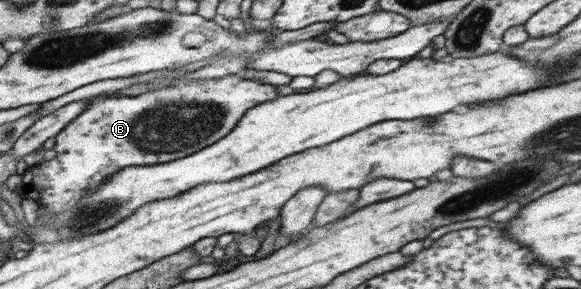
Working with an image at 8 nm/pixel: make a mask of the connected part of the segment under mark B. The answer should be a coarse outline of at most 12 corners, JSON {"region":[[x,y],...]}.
{"region":[[239,73],[95,97],[28,168],[53,227],[123,168],[212,146],[276,86]]}

